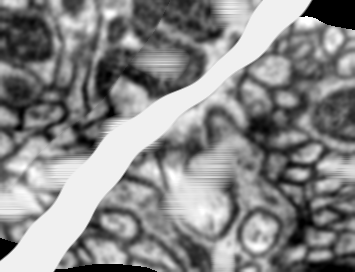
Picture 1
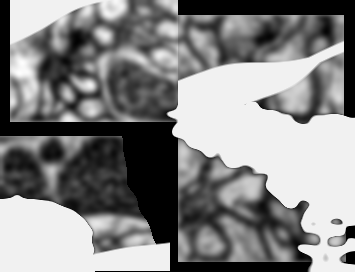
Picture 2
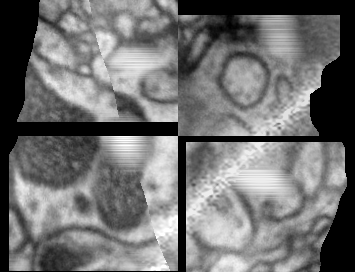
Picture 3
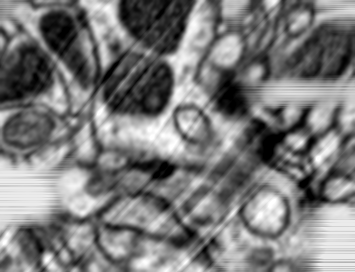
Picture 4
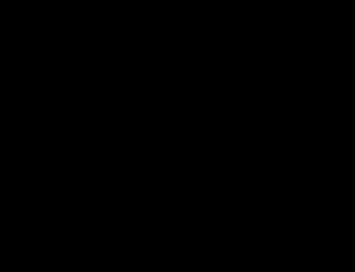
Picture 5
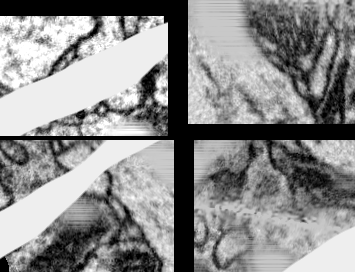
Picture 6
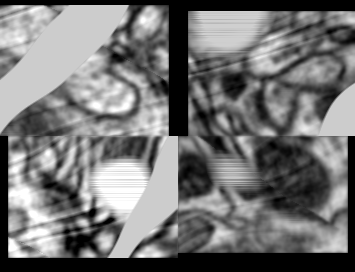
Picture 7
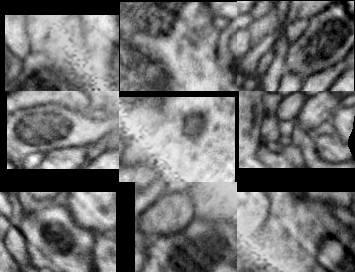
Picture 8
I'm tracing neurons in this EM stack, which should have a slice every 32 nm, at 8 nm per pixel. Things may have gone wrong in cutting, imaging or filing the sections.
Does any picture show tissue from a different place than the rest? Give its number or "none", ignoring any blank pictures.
6

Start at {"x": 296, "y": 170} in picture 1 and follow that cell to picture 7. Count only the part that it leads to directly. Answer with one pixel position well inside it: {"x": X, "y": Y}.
{"x": 104, "y": 241}

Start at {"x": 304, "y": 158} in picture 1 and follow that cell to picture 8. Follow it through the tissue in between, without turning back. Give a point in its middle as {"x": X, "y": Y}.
{"x": 289, "y": 88}

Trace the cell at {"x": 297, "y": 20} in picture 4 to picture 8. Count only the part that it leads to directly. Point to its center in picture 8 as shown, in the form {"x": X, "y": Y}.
{"x": 294, "y": 31}

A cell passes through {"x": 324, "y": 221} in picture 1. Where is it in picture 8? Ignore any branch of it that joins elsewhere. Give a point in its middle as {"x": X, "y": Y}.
{"x": 330, "y": 147}

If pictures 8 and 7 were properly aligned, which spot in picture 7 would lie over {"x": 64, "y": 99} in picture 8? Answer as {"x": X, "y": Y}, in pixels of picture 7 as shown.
{"x": 208, "y": 207}

